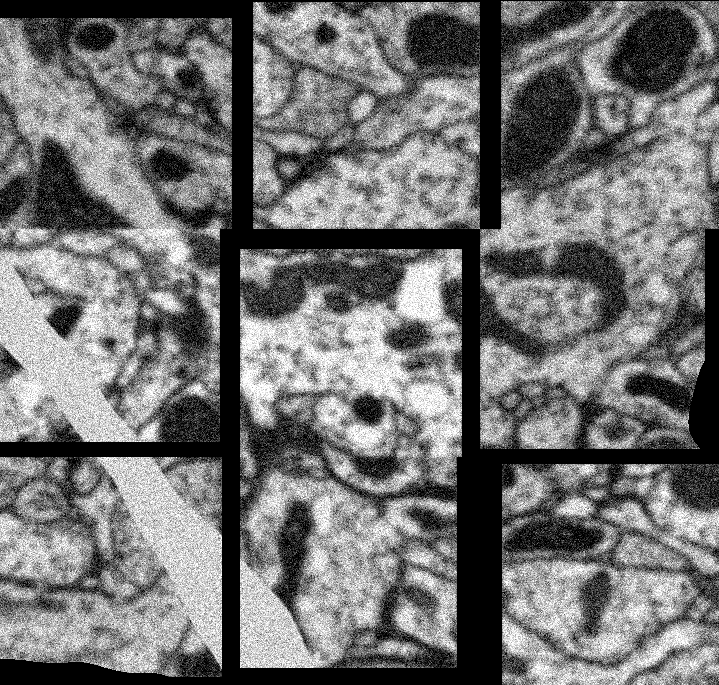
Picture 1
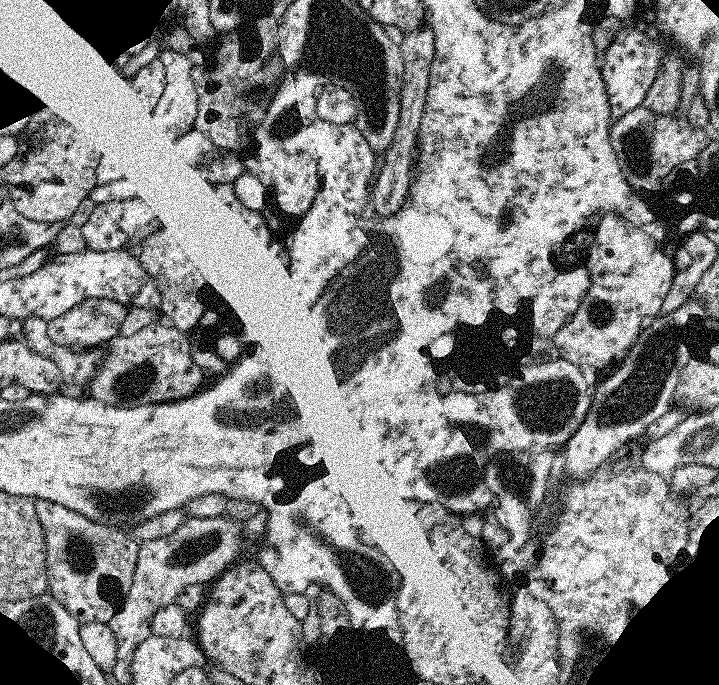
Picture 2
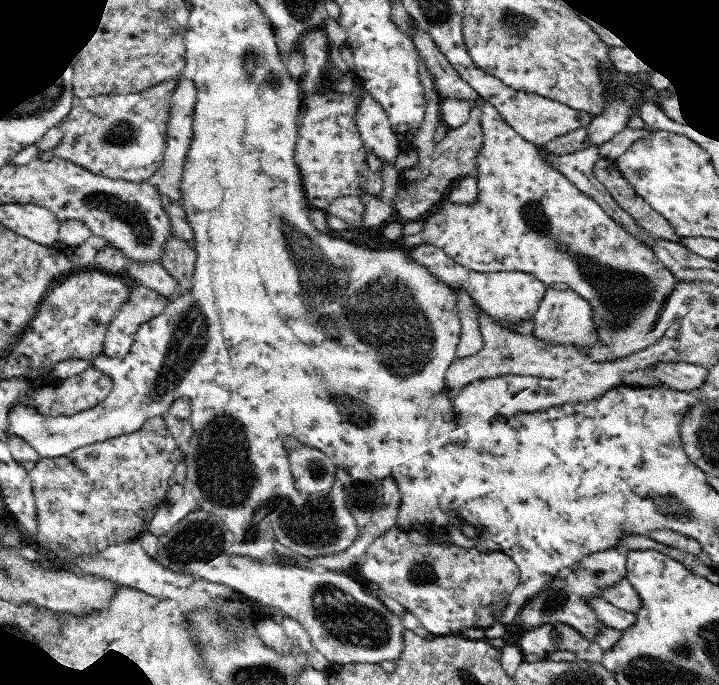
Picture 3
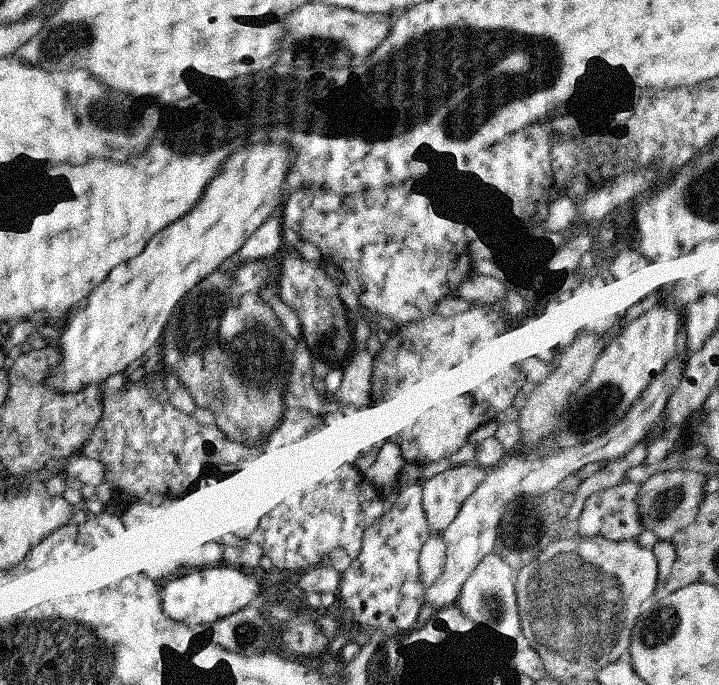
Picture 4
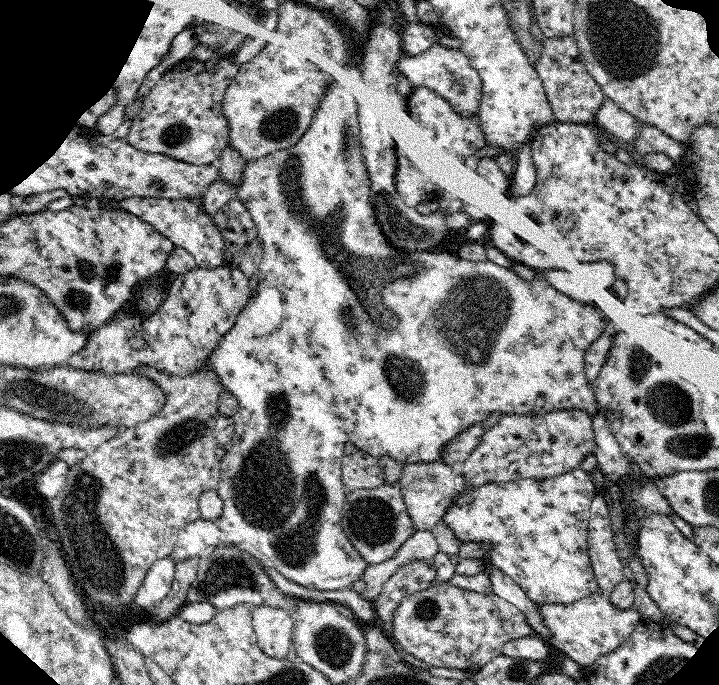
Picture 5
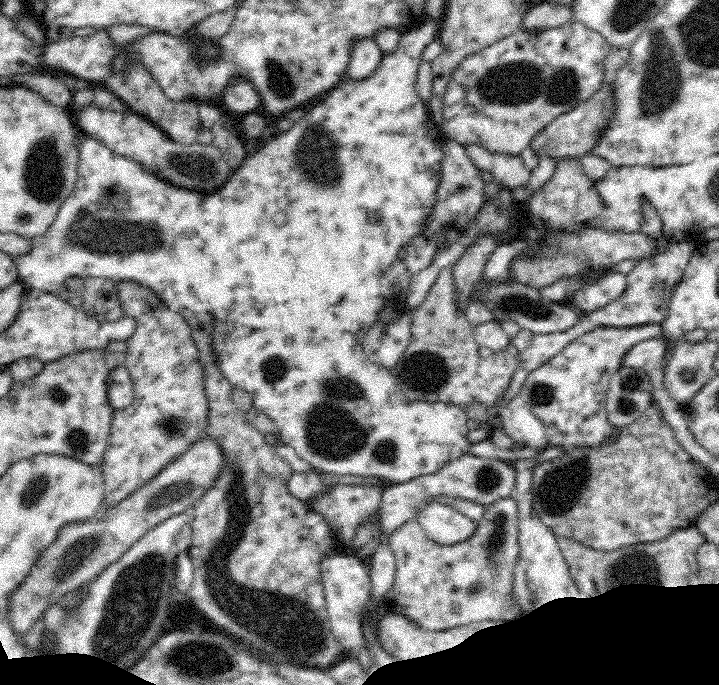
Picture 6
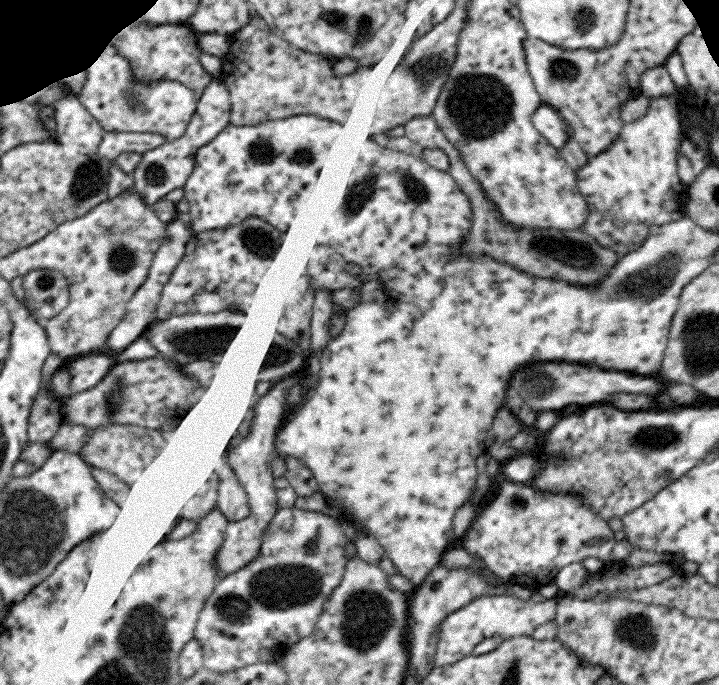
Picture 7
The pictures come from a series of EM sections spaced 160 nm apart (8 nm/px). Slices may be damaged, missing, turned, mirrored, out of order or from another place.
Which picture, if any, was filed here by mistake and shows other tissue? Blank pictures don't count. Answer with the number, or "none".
4

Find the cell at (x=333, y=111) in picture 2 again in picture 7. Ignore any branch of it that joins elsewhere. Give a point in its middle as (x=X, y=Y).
(x=261, y=607)

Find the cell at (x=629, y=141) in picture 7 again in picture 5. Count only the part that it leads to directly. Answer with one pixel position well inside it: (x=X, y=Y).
(x=182, y=223)

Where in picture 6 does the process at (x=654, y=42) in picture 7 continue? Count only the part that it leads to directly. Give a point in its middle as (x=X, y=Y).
(x=65, y=410)

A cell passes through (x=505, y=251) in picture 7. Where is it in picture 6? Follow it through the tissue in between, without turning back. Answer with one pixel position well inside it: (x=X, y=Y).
(x=257, y=572)

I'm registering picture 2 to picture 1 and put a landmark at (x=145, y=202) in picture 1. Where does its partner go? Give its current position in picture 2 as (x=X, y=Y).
(x=159, y=424)

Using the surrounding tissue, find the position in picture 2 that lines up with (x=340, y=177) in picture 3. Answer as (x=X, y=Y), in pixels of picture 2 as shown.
(x=153, y=362)

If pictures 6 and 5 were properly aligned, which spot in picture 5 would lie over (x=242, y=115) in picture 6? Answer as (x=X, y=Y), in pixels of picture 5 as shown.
(x=465, y=217)

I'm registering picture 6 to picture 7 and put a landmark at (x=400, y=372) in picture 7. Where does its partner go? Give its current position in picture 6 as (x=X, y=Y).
(x=318, y=233)

